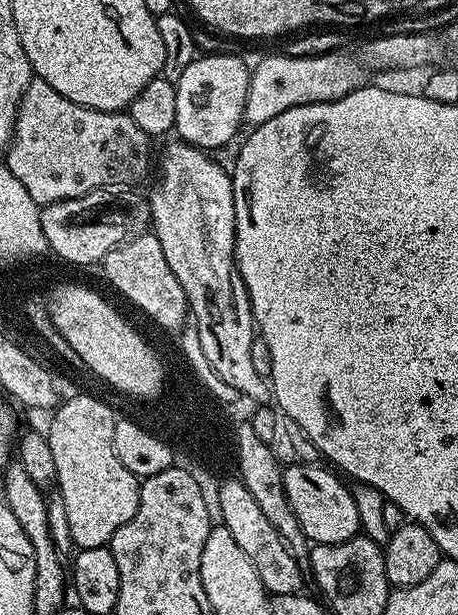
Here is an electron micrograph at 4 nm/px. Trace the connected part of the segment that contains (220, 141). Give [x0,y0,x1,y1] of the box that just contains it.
[174,54,251,150]

